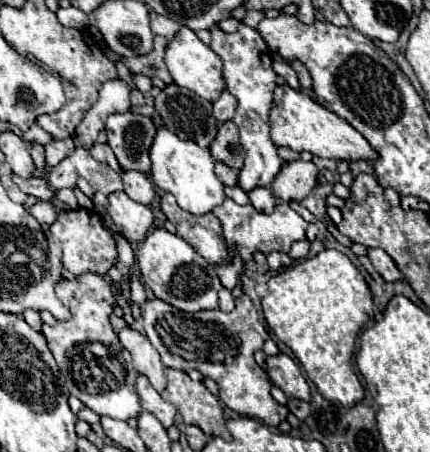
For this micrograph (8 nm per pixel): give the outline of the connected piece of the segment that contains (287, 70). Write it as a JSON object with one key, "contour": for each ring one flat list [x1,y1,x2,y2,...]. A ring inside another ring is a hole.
{"contour":[[274,55,274,57,272,57,272,69,274,69,280,77,284,77,292,89,300,91,300,83,298,83,298,77,296,77,294,69,292,69,290,63,286,63,280,55]]}

